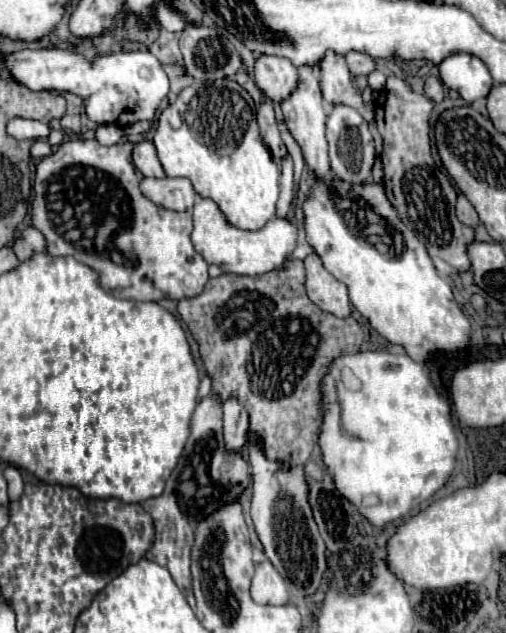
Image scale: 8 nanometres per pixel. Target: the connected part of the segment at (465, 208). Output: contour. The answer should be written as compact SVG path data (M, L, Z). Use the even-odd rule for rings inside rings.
M458 193L456 215L458 215L458 219L460 219L464 225L470 225L470 227L476 227L476 225L480 223L480 219L478 219L478 215L476 215L476 209L472 207L472 203L470 203L462 193Z

